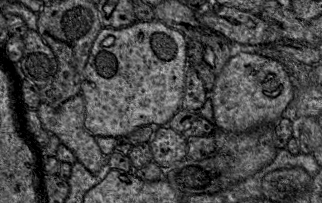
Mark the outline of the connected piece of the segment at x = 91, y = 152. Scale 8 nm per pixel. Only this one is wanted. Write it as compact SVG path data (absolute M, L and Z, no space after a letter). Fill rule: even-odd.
M81 94L57 108L41 102L37 112L43 129L57 136L93 175L107 164L108 157L103 155L95 137L85 128L85 102Z

